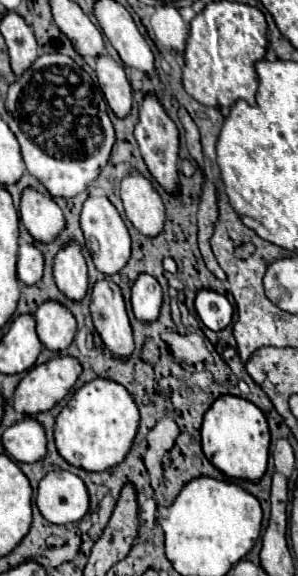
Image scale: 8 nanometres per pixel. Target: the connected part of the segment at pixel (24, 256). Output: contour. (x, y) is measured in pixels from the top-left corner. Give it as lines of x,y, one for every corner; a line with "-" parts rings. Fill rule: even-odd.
21,243
17,257
17,277
25,285
35,285
43,277
43,257
35,245

